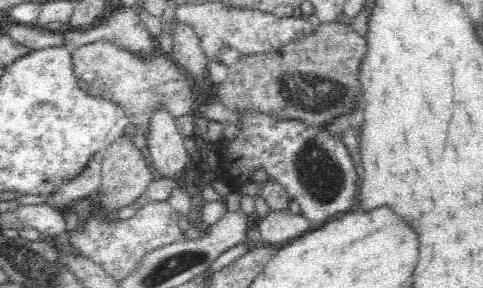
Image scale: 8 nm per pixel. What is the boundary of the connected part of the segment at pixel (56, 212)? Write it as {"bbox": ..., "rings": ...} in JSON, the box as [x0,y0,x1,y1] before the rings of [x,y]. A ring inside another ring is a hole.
{"bbox":[16,205,66,241],"rings":[[[20,205],[16,210],[24,226],[31,226],[40,232],[41,240],[45,241],[53,236],[64,236],[66,211],[49,207],[48,205]]]}

